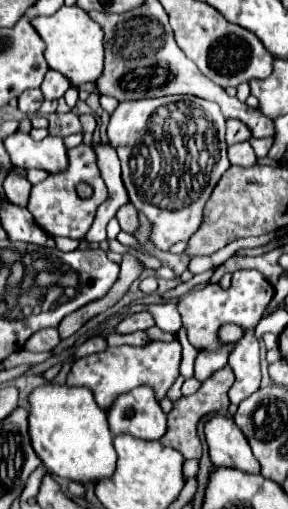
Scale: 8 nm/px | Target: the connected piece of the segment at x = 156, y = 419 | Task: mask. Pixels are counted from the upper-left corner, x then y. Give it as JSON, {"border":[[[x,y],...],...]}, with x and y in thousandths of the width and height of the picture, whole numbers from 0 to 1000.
{"border":[[[472,760],[431,776],[410,776],[403,792],[375,804],[375,831],[396,855],[451,851],[479,862],[514,862],[514,866],[542,866],[576,851],[576,811],[563,807],[521,760]]]}

